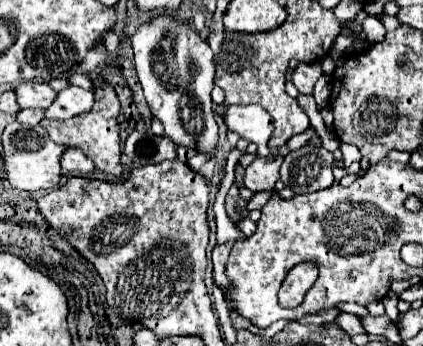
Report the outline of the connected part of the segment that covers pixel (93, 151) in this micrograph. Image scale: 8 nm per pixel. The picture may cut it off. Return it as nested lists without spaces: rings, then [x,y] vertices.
[[[111,86],[95,88],[93,94],[95,94],[95,104],[89,114],[69,120],[43,120],[41,126],[49,132],[49,136],[55,142],[83,150],[95,162],[97,170],[107,172],[111,176],[121,176],[123,164],[121,164],[121,138],[119,138],[119,122],[117,122],[119,116],[117,94]]]

